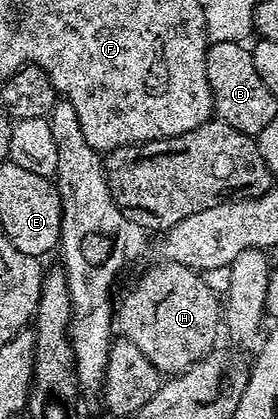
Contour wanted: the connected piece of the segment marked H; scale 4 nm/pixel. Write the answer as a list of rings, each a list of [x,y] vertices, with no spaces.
[[[157,261],[157,264],[130,289],[125,300],[120,300],[115,311],[115,323],[124,338],[135,341],[148,359],[153,362],[155,369],[162,376],[172,377],[194,367],[198,361],[214,350],[217,343],[217,330],[223,327],[223,303],[211,288],[205,284],[206,276],[193,270],[187,265]]]

